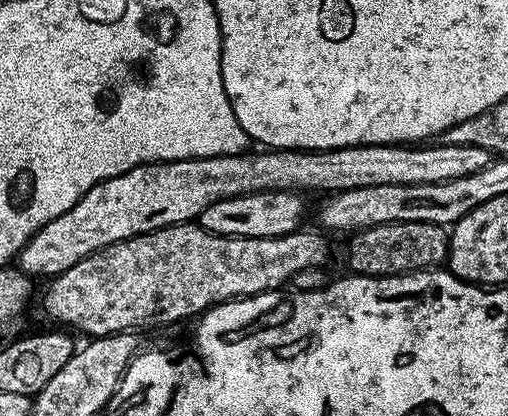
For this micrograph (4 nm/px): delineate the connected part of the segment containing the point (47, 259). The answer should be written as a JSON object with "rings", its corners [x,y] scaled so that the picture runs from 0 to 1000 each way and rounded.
{"rings":[[[809,344],[803,349],[687,349],[675,358],[630,358],[604,363],[600,358],[539,358],[498,368],[486,363],[465,377],[380,377],[368,387],[307,387],[299,397],[270,397],[260,411],[244,411],[244,421],[228,421],[220,430],[205,430],[167,464],[126,517],[110,517],[102,536],[87,536],[31,620],[33,644],[61,668],[96,671],[116,656],[134,651],[134,642],[150,642],[157,623],[177,618],[205,594],[224,589],[232,579],[250,579],[274,570],[280,560],[297,560],[333,541],[362,541],[380,534],[417,488],[433,478],[457,478],[482,464],[541,464],[545,454],[593,459],[596,466],[634,464],[648,469],[679,454],[701,450],[732,450],[787,440],[874,440],[882,430],[907,430],[911,421],[929,421],[953,401],[961,401],[969,370],[953,363],[953,353],[890,353],[860,344]]]}

